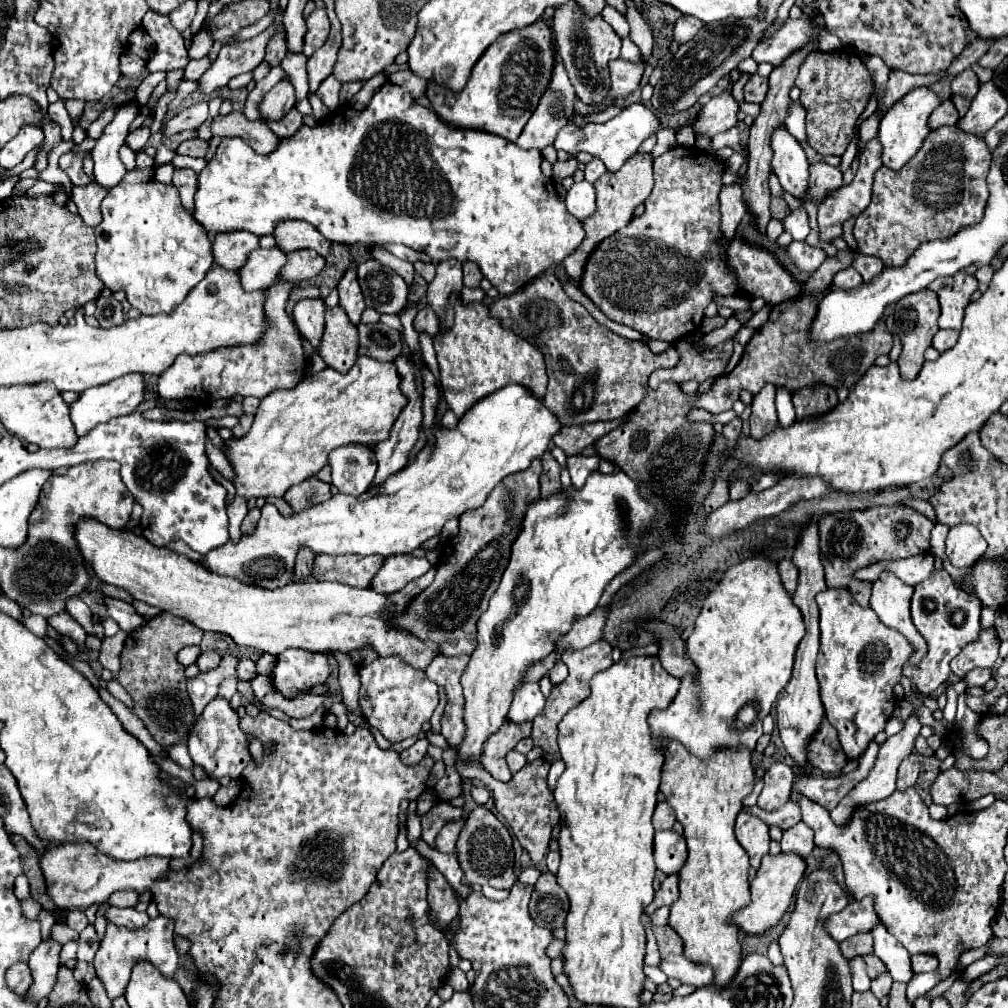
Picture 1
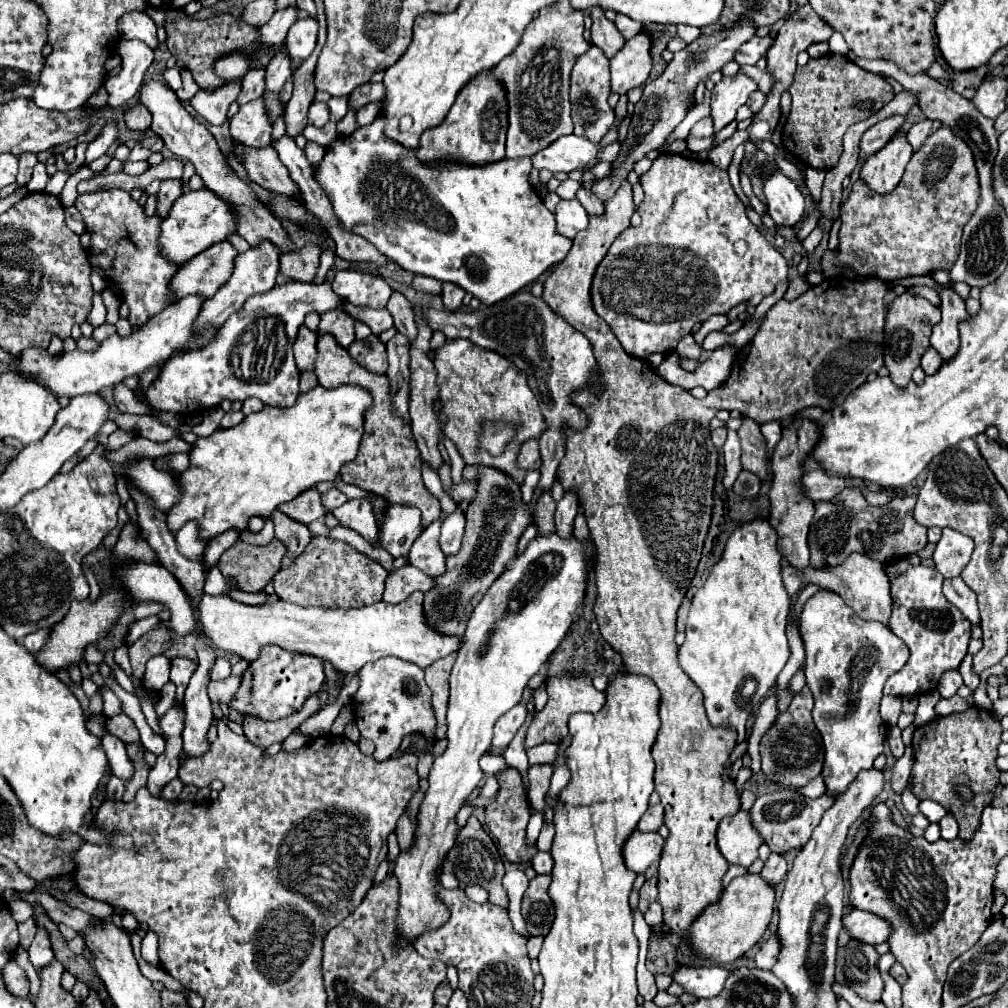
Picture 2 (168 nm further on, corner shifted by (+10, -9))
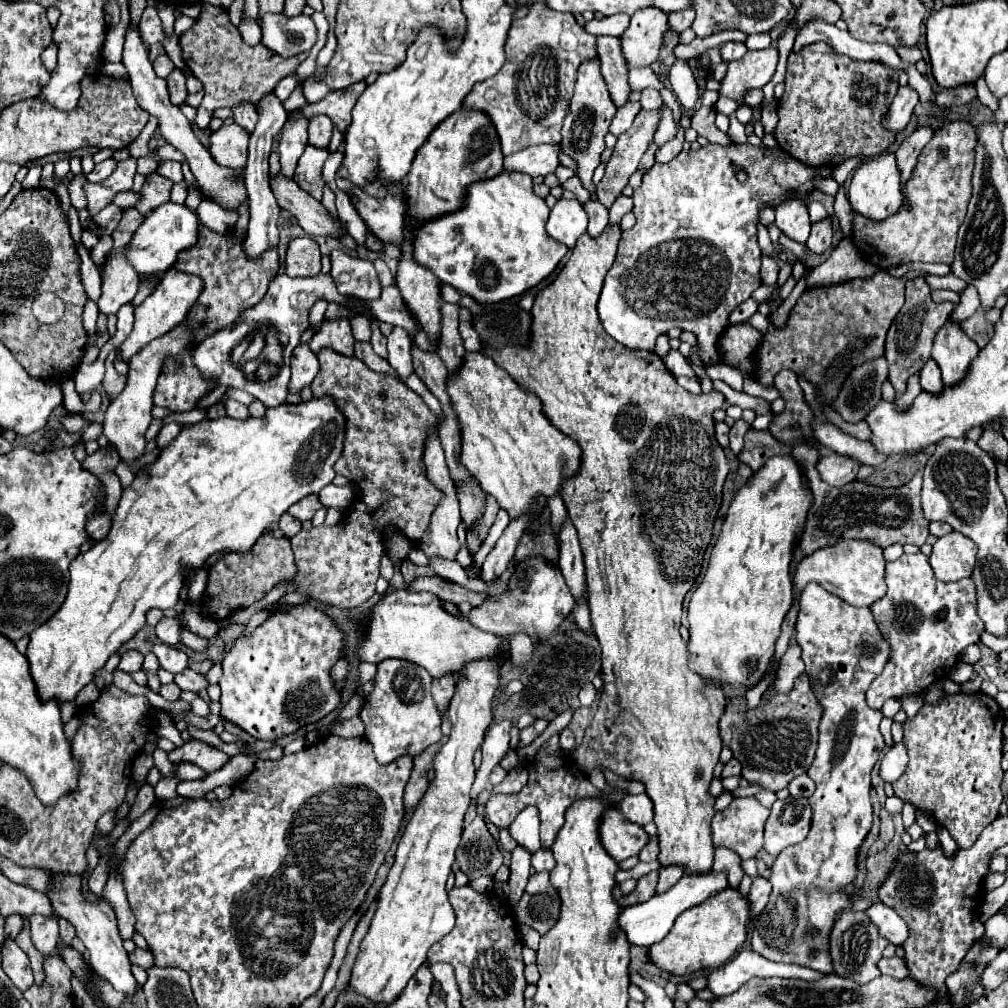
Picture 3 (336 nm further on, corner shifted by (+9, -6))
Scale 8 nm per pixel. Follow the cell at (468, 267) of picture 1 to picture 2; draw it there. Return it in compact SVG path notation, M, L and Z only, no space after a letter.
M444 283L444 285L442 285L442 299L444 299L446 309L458 309L458 307L462 305L464 295L466 295L466 291L460 289L460 287L454 285L454 283Z

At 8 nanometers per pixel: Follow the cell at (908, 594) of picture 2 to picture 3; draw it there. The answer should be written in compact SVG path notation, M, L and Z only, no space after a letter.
M923 552L917 554L903 554L895 562L887 562L887 594L871 604L871 612L875 618L875 624L879 626L883 638L887 640L891 654L889 662L885 664L885 670L873 680L865 694L865 702L873 710L881 710L885 700L889 698L903 698L911 694L921 694L929 686L933 686L939 680L945 680L951 670L955 668L963 648L969 644L981 642L981 634L985 632L985 624L981 624L981 618L977 616L977 594L975 584L971 578L945 584L935 578L929 558Z

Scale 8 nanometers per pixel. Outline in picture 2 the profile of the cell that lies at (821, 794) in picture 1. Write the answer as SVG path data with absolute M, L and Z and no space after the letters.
M784 787L780 791L758 797L754 807L750 809L750 819L752 819L754 829L760 833L760 837L772 851L786 853L794 847L804 847L808 843L814 827L820 823L824 811L828 807L832 807L834 801L836 801L836 797L832 797L828 793L824 793L822 797L816 797L816 799L808 799L808 797L800 795L796 789Z

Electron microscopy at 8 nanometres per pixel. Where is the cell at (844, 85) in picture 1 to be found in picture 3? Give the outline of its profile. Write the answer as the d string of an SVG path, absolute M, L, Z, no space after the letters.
M825 42L809 44L801 52L791 52L787 58L785 94L779 98L779 124L773 136L785 154L813 168L837 166L857 154L863 154L865 158L879 156L895 142L897 136L895 132L883 128L883 118L889 112L897 88L897 72L891 66L879 60L857 62L845 54L837 54L831 46L825 46Z

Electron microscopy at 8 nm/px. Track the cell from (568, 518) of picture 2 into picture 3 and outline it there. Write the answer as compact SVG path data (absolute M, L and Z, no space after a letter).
M563 522L561 526L561 544L559 544L559 568L565 578L565 584L569 586L575 602L587 598L587 584L585 584L585 566L583 566L583 554L577 542L577 530L571 526L571 522Z

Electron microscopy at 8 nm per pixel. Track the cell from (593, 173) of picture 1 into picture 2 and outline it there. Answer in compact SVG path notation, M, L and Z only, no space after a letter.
M580 185L578 193L576 193L576 199L582 203L582 207L588 211L588 215L600 215L604 211L602 201L596 199L596 195L590 189L586 189L584 185Z

